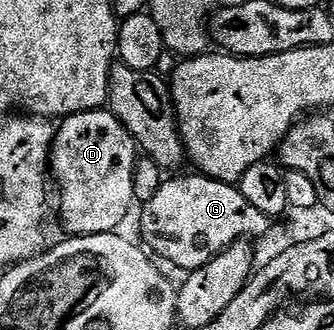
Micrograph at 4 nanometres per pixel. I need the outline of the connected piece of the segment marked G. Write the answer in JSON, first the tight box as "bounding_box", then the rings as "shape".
{"bounding_box":[143,174,273,274],"shape":[[[202,174],[194,175],[188,180],[163,180],[151,192],[156,191],[143,208],[146,247],[152,253],[160,252],[169,263],[184,268],[187,274],[205,267],[224,248],[238,240],[266,237],[263,235],[273,224],[272,217],[261,214],[261,210],[245,202],[245,194],[241,194],[236,185],[212,180]]]}

